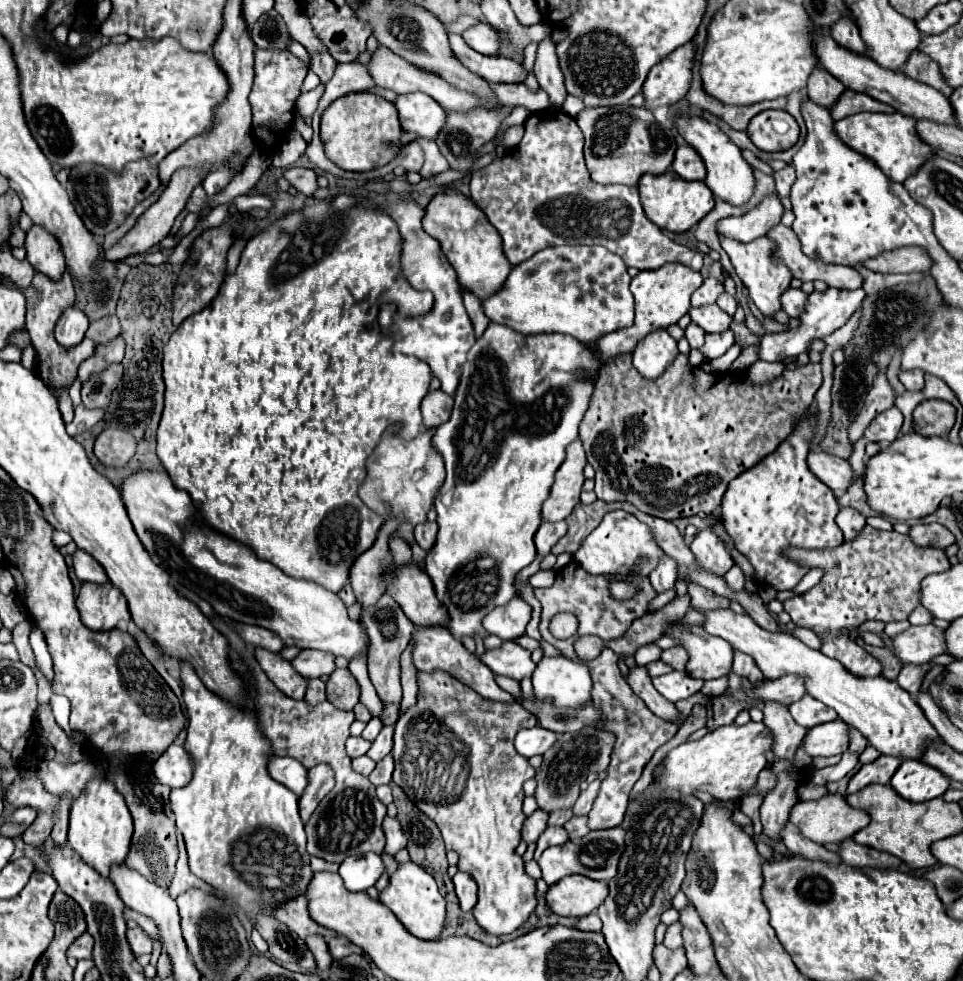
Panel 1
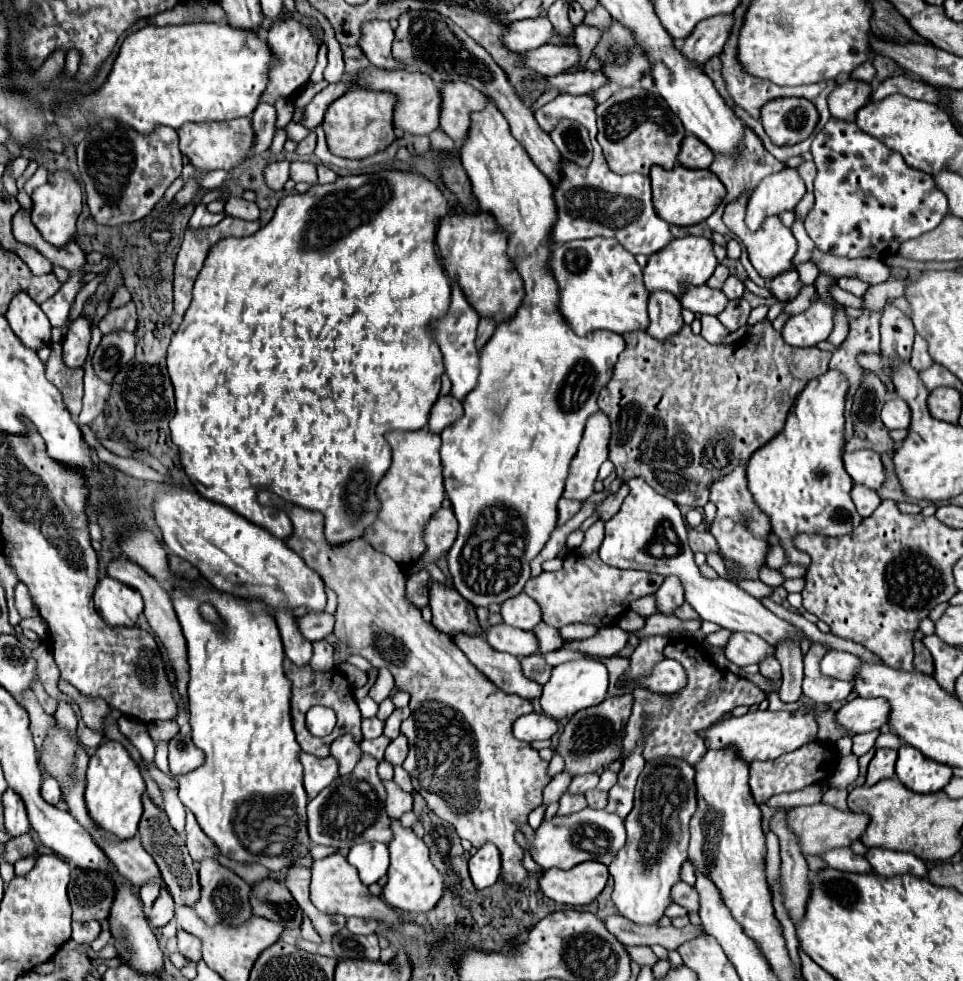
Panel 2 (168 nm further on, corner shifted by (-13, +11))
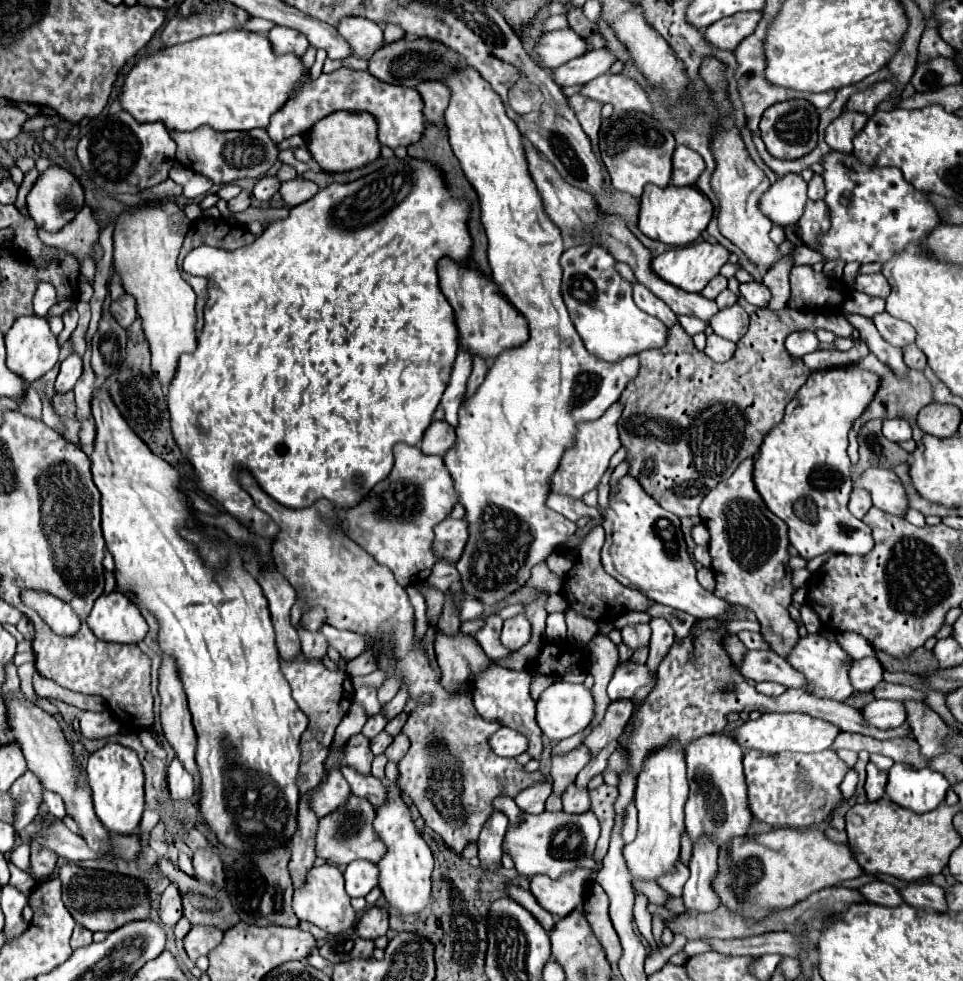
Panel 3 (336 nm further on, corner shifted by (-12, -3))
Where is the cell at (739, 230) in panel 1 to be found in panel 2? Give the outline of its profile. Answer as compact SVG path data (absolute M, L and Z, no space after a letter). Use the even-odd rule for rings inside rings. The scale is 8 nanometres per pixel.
M785 167L781 173L765 177L747 203L745 225L751 231L757 231L767 217L781 215L783 211L793 211L803 195L805 185L797 177L795 169Z

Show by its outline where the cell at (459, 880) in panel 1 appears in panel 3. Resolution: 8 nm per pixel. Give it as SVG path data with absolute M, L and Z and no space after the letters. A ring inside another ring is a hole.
M494 811L484 823L478 837L478 857L482 859L482 871L496 871L494 861L502 857L502 841L508 829L508 817L502 811Z

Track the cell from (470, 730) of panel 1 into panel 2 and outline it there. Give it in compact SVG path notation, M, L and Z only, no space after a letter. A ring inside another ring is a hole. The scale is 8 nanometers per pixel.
M259 491L259 501L275 507L285 507L293 523L293 537L287 539L287 545L311 567L315 569L325 585L333 589L339 597L335 611L335 655L339 661L347 661L351 655L361 655L371 661L377 669L389 669L395 681L403 681L403 687L411 693L409 709L411 717L401 723L401 733L409 741L409 755L403 763L403 769L411 775L413 789L421 793L431 811L449 821L461 839L471 841L475 849L483 843L493 843L501 853L501 881L505 885L521 883L529 877L529 871L523 867L523 847L517 843L515 835L521 831L519 825L527 823L527 815L541 805L543 787L547 779L547 761L527 743L513 737L511 729L515 719L533 711L533 703L519 695L509 695L495 687L471 661L461 653L461 649L441 633L431 623L425 623L421 611L405 599L405 571L387 555L375 551L367 545L365 539L355 539L341 547L331 547L323 535L323 515L317 511L303 509L293 503L285 503L273 493Z

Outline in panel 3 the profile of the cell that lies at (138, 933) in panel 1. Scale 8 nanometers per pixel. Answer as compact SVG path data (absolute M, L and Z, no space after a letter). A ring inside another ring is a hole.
M172 883L166 887L166 891L162 893L160 899L160 919L166 927L174 927L174 923L178 923L178 919L182 917L182 897L178 887Z

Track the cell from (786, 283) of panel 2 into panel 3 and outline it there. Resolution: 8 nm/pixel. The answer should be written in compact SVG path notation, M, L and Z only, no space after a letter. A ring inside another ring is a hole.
M740 283L740 295L756 307L766 307L770 301L770 291L762 283Z

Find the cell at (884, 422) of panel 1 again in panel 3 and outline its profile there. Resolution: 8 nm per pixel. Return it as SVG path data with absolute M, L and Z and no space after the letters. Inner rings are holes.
M890 419L890 421L884 421L882 433L884 433L886 439L890 439L894 443L912 439L912 427L910 427L910 423L906 419Z

